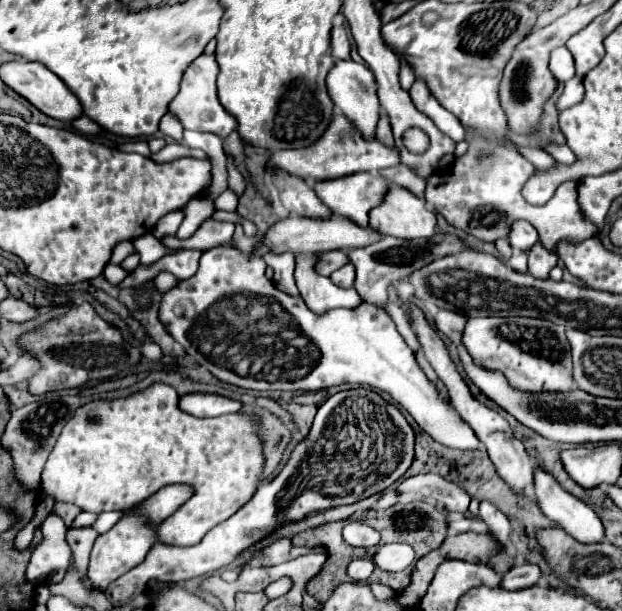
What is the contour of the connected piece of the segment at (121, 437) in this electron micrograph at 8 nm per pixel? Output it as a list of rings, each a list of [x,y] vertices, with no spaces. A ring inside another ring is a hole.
[[[153,383],[147,389],[133,393],[125,399],[99,399],[81,405],[75,415],[65,423],[41,475],[41,489],[55,495],[57,501],[67,501],[83,511],[103,513],[121,511],[125,513],[119,522],[108,532],[95,540],[89,559],[87,575],[93,585],[105,591],[115,579],[125,575],[129,569],[139,565],[155,543],[189,547],[197,545],[209,529],[229,519],[239,511],[257,491],[261,473],[265,467],[263,441],[257,433],[259,415],[229,413],[215,419],[197,419],[183,413],[177,407],[175,389],[167,383]],[[183,483],[193,487],[193,495],[185,501],[171,517],[163,519],[159,525],[145,525],[143,515],[137,515],[137,505],[155,495],[161,487]]]

